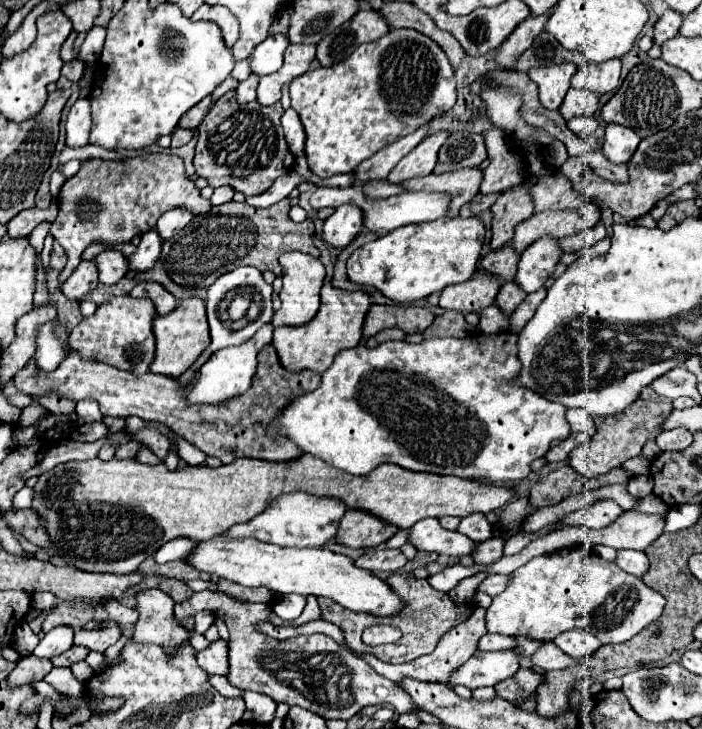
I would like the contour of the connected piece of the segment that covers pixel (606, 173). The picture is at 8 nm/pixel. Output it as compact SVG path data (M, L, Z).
M587 152L583 154L583 162L595 170L595 174L599 174L601 178L609 180L609 182L627 182L629 180L629 166L617 166L613 162L609 162L601 152Z

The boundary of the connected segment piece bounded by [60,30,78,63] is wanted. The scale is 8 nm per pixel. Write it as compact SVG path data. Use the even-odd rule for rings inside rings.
M73 30L61 47L60 56L64 63L71 62L75 59L73 46L77 38L77 35L78 35L78 32Z

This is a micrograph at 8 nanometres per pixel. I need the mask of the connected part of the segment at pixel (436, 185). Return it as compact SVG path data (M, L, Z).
M461 168L457 172L445 172L445 174L427 174L423 178L411 178L405 180L401 186L405 192L415 190L427 190L427 192L449 192L453 194L453 206L449 210L449 216L457 216L461 204L475 198L479 194L479 188L483 182L483 170L481 168Z

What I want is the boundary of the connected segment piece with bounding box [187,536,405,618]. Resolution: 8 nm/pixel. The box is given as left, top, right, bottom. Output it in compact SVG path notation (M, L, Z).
M217 536L199 542L197 550L191 552L187 560L199 570L243 586L265 586L277 594L295 592L301 596L325 596L343 608L353 612L367 612L379 618L397 616L405 606L405 602L385 580L365 568L355 566L355 562L345 554L335 554L327 548L281 548L253 538L229 540L225 536Z

